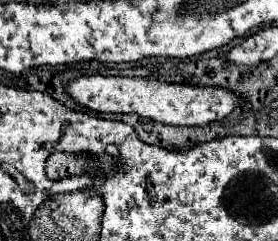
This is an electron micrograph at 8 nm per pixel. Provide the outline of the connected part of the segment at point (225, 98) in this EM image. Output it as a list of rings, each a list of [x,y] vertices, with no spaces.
[[[86,75],[68,83],[66,91],[84,107],[108,113],[136,113],[154,121],[174,126],[206,125],[210,121],[224,119],[240,99],[228,89],[220,87],[190,87],[168,85],[154,79],[128,79],[128,77],[102,77]]]

